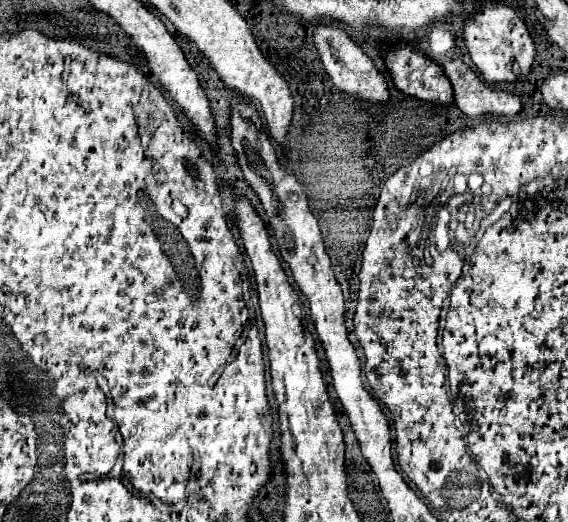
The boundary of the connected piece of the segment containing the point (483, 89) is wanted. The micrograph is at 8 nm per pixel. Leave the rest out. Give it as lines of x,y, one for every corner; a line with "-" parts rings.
447,60
439,64
453,86
453,104
469,118
507,116
513,118
521,110
521,100
505,90
497,90
483,82
461,60

